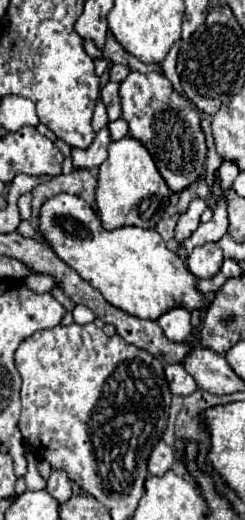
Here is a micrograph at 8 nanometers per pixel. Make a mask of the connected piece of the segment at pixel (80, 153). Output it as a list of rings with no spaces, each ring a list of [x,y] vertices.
[[[103,128],[95,134],[95,140],[89,148],[81,150],[81,148],[73,148],[71,150],[71,158],[73,158],[73,168],[77,170],[91,170],[97,168],[105,158],[107,158],[107,146],[109,146],[111,138],[109,138],[109,130]]]

